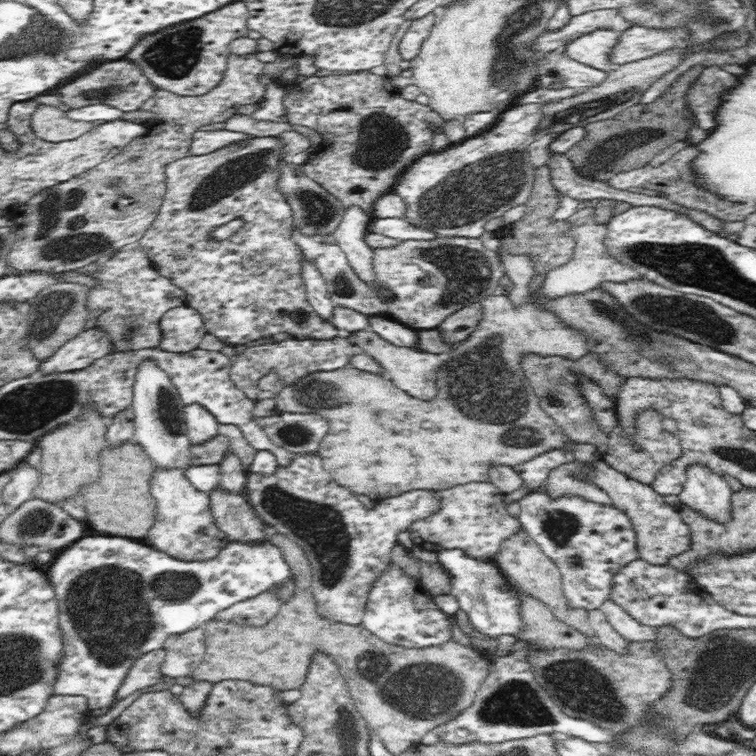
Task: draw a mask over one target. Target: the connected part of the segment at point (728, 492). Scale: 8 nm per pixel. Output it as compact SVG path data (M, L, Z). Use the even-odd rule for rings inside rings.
M702 464L688 468L688 482L678 494L680 506L688 506L698 516L716 520L716 524L722 526L734 520L732 496L734 490L730 488L730 484Z

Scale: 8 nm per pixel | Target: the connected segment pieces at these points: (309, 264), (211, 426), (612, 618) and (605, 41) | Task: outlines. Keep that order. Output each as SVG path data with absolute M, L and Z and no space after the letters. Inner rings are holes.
M302 256L300 264L302 264L302 280L306 284L306 294L308 294L310 306L316 310L318 316L322 316L324 320L330 320L336 304L330 298L328 282L326 282L324 274L314 266L312 260L306 260L304 256Z
M196 402L184 408L184 420L186 420L186 430L192 444L208 442L210 438L220 434L220 424L216 422L214 414L204 410L204 406Z
M606 600L600 608L606 614L608 624L614 626L614 630L624 636L630 644L632 642L658 642L658 632L660 628L652 628L652 626L644 626L640 622L636 622L622 606L618 606L612 600Z
M600 28L592 34L582 34L576 40L568 42L564 46L564 52L576 62L582 62L582 64L588 64L592 68L610 72L616 66L612 66L608 62L608 56L610 56L612 48L618 44L618 38L620 38L618 30Z

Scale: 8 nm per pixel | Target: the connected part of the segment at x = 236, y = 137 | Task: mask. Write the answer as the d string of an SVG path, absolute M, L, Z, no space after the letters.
M200 130L192 138L190 154L192 156L204 156L204 154L222 150L224 146L230 146L230 144L246 144L248 140L256 140L256 138L250 134L244 134L244 132L230 132L230 130L206 132L206 130Z

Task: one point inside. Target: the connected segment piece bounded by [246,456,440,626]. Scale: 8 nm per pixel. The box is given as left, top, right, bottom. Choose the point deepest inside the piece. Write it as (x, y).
(348, 546)

